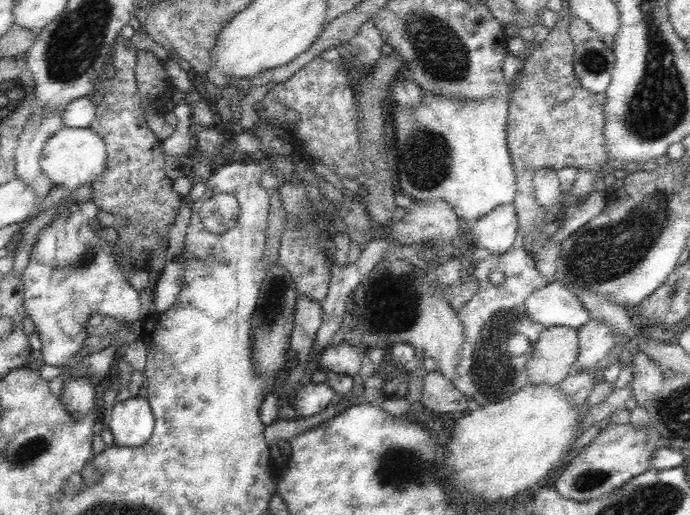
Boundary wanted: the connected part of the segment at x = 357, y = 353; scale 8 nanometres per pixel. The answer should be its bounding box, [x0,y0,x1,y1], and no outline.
[320,342,367,376]

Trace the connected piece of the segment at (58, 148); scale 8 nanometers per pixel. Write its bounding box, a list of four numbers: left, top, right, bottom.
[39,126,106,192]

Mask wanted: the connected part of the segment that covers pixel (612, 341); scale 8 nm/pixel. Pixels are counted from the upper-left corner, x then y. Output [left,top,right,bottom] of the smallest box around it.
[572,318,618,372]

